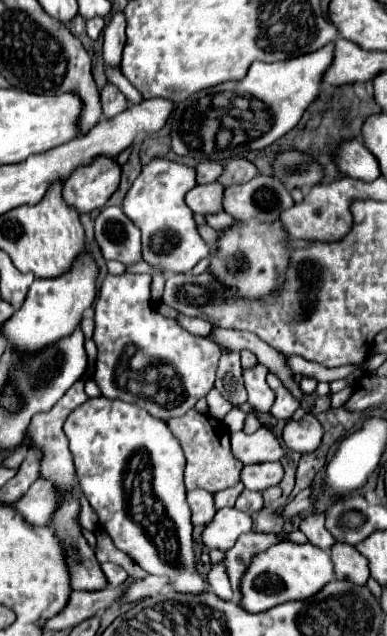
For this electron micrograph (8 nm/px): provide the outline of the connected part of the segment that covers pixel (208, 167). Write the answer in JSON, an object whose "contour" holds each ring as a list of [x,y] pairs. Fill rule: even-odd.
{"contour":[[[204,161],[204,163],[200,163],[196,167],[196,171],[198,171],[198,183],[202,185],[202,183],[218,181],[218,175],[222,175],[224,167],[220,163],[216,163],[216,161]]]}

